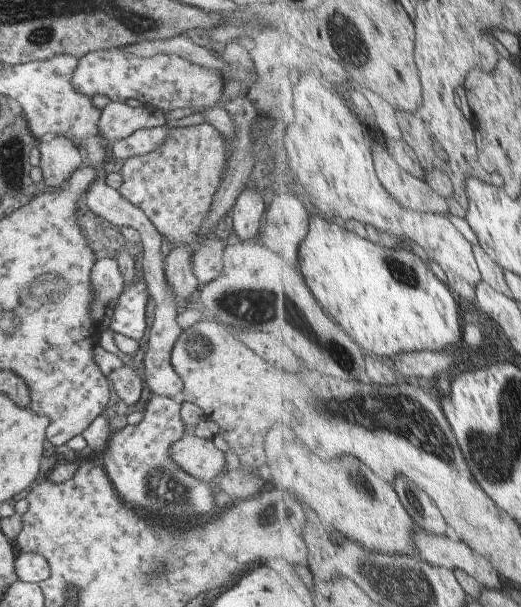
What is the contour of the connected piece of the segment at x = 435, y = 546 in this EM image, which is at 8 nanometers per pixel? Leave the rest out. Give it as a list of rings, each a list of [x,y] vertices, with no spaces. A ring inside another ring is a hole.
[[[421,528],[415,537],[415,545],[424,553],[423,559],[434,566],[445,566],[453,571],[463,569],[484,589],[503,589],[503,579],[493,562],[469,547],[466,541],[451,541],[446,535],[430,534]]]

